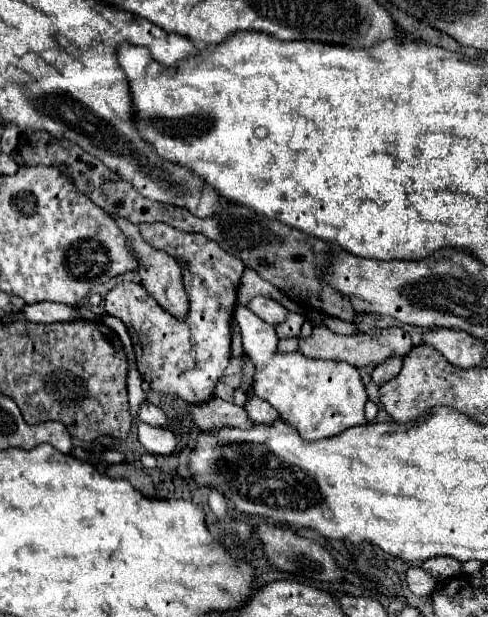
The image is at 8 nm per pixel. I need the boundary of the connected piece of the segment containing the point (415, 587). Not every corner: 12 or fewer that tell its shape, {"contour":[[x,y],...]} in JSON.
{"contour":[[409,567],[405,579],[413,593],[433,593],[437,579],[421,567]]}

